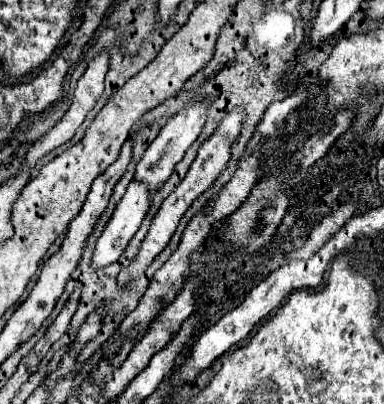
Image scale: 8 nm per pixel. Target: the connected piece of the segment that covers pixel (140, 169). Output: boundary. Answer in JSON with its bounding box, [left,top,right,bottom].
[134,100,210,190]

